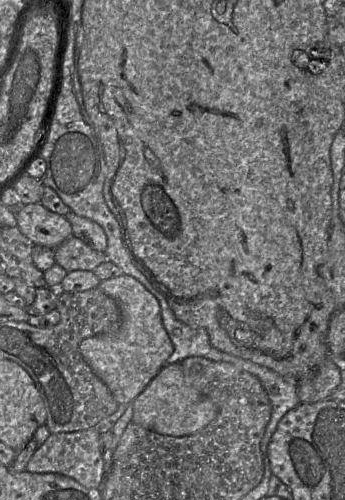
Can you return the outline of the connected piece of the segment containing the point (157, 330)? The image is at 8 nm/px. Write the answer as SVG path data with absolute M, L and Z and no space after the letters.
M122 274L100 281L98 288L115 300L120 310L120 324L115 331L84 339L80 353L109 391L122 405L127 405L146 388L166 365L174 351L173 343L163 325L159 301L137 279Z

